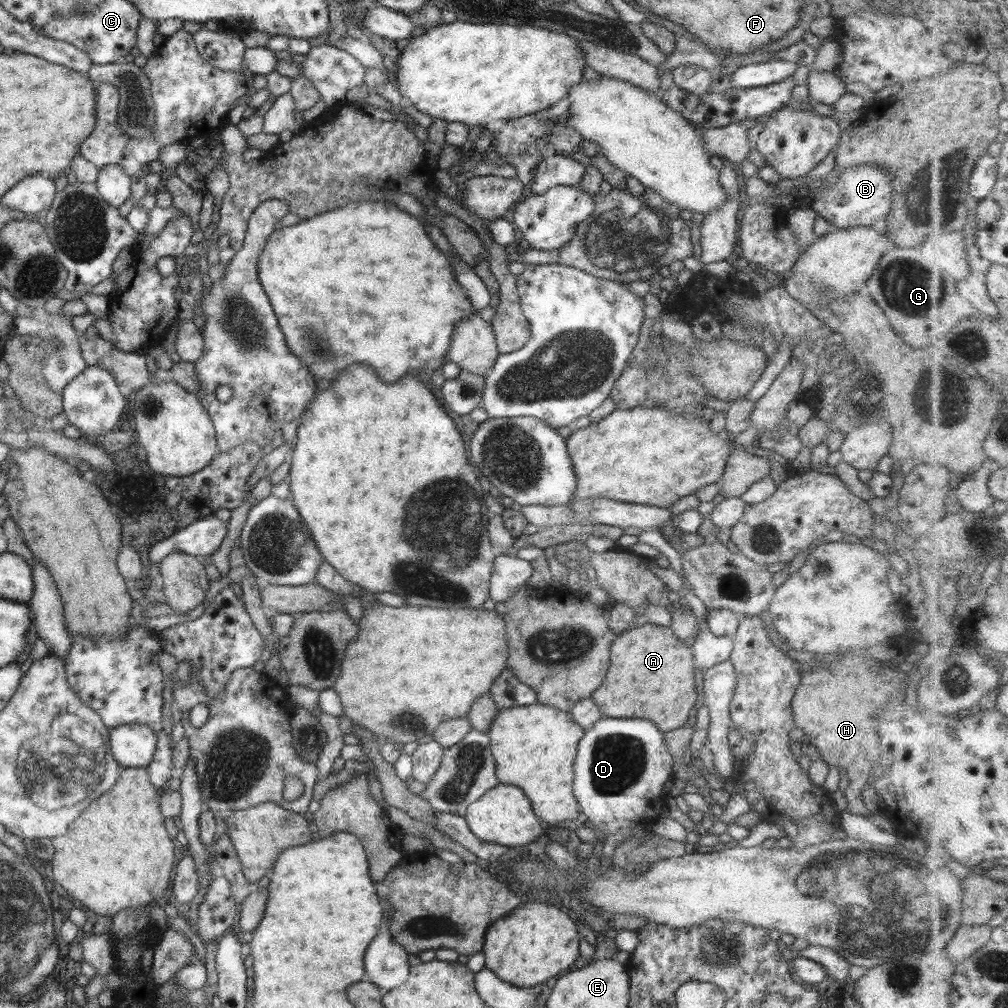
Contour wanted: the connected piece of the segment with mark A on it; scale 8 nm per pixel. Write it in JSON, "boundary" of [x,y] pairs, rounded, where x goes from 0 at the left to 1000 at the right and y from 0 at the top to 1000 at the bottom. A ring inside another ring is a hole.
{"boundary":[[[630,619],[616,627],[614,633],[606,639],[606,661],[600,669],[600,675],[596,681],[586,688],[586,694],[592,698],[598,710],[632,710],[646,714],[652,724],[657,727],[664,726],[680,718],[684,704],[688,702],[691,688],[689,688],[689,676],[688,675],[687,645],[684,645],[680,638],[666,627],[665,623],[650,619]],[[626,687],[630,687],[630,708],[622,708],[626,702]]]}

